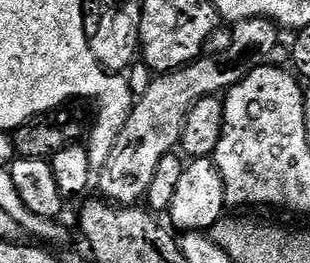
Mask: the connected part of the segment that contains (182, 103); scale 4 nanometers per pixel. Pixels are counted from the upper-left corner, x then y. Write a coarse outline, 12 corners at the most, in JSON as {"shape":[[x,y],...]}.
{"shape":[[270,19],[232,27],[227,59],[164,71],[132,102],[97,173],[104,200],[146,200],[191,106],[226,93],[281,43]]}

